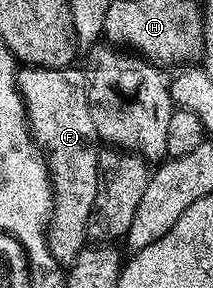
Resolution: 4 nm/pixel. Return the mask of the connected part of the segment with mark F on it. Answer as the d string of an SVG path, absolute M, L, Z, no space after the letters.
M80 67L17 69L17 88L29 117L29 131L43 157L53 188L53 213L46 231L51 258L71 266L87 247L87 218L95 202L99 137L87 102L85 74Z

